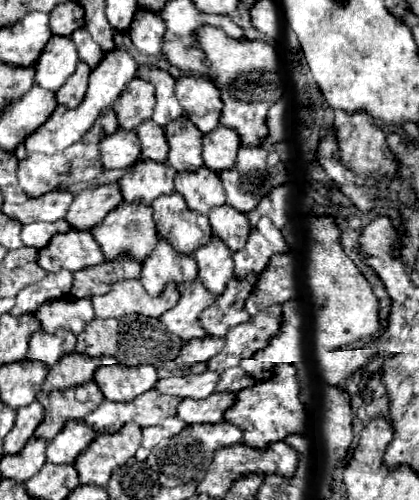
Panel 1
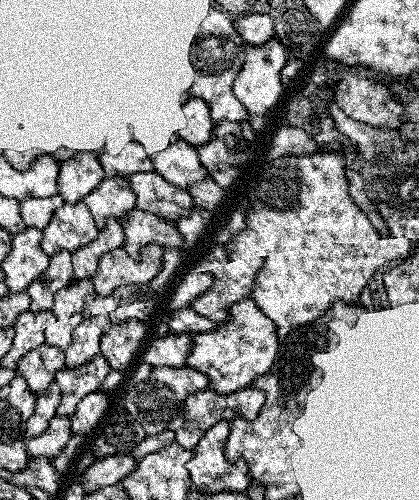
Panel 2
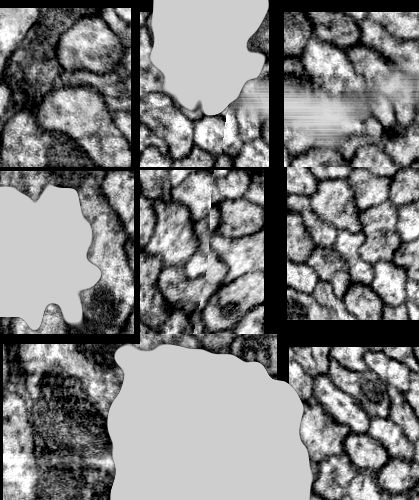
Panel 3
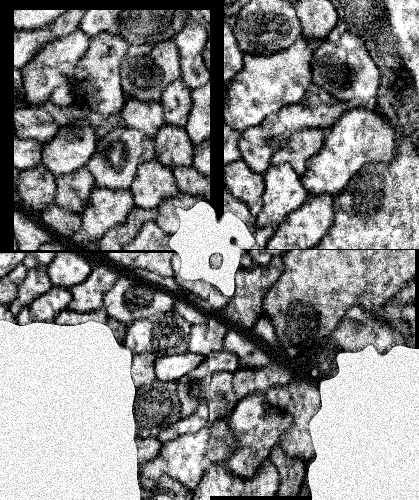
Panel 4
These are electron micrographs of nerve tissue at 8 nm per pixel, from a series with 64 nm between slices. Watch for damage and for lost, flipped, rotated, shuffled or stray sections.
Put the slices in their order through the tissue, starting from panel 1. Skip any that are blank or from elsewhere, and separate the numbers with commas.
1, 2, 3, 4

